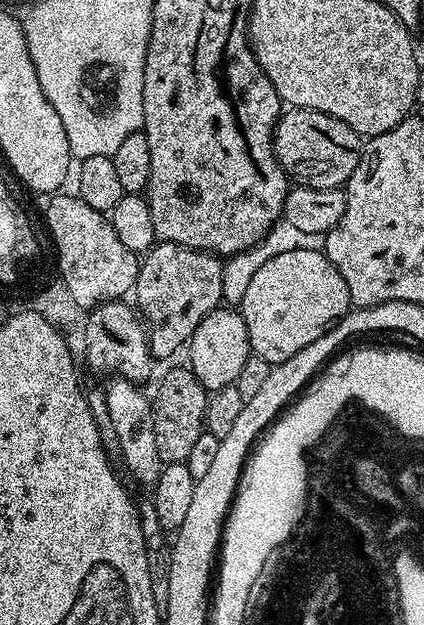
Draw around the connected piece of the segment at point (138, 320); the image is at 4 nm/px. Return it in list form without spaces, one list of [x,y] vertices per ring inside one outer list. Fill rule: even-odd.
[[[108,301],[90,308],[86,312],[87,324],[83,327],[83,347],[87,350],[87,363],[93,370],[100,371],[101,374],[107,375],[106,377],[118,377],[127,379],[130,383],[143,385],[151,375],[151,363],[153,364],[151,340],[140,312],[130,302],[128,303],[127,301]]]

